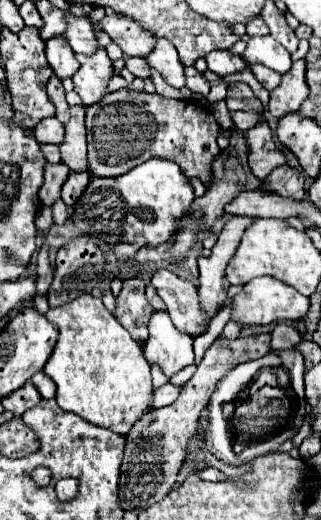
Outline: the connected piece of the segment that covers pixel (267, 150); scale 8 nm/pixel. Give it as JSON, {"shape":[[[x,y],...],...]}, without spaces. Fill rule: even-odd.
{"shape":[[[266,122],[258,124],[256,128],[246,130],[244,136],[250,146],[250,154],[248,154],[250,170],[256,174],[256,178],[264,180],[274,168],[286,164],[286,156],[282,148],[274,142],[272,130]]]}

